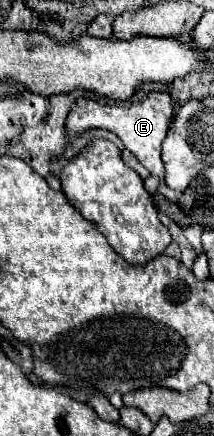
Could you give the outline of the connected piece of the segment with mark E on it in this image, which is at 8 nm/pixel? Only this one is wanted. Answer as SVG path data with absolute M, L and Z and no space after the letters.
M155 91L149 97L145 97L145 101L141 103L133 103L129 107L123 105L101 105L93 99L77 99L75 105L71 107L71 113L67 117L67 133L69 135L77 135L83 133L87 129L107 129L111 133L115 133L125 149L129 149L139 163L149 169L151 175L157 175L159 179L163 179L163 159L161 159L161 143L167 137L167 131L171 129L175 117L175 107L173 107L173 99L169 93L165 91Z

